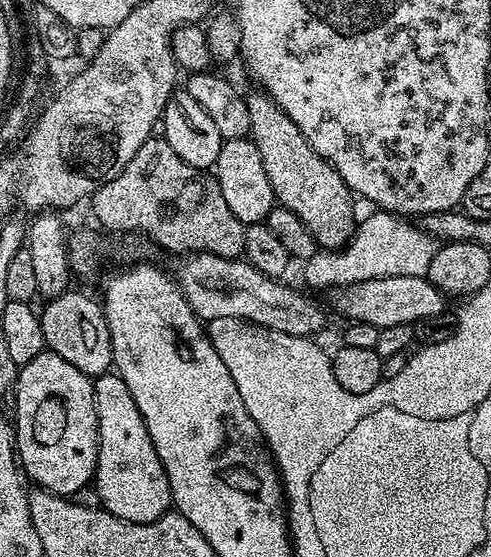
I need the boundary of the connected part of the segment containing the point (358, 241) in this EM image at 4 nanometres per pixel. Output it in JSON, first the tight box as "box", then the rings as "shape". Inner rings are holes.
{"box":[304,211,439,291],"shape":[[[373,211],[370,217],[362,219],[361,225],[359,221],[359,228],[348,238],[344,247],[336,251],[318,251],[310,261],[304,262],[305,281],[310,285],[308,288],[332,291],[342,285],[354,285],[367,279],[383,279],[391,275],[426,276],[431,259],[439,247],[438,242],[420,224],[408,225],[405,221],[408,220],[395,213]]]}

